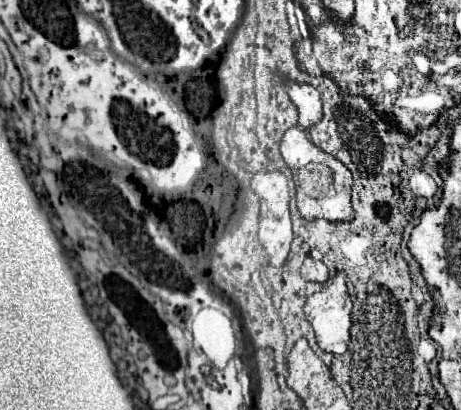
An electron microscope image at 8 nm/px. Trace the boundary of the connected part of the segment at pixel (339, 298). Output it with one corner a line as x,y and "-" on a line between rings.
334,278
324,290
312,294
304,306
306,318
316,332
320,350
344,354
350,344
352,300
344,278

